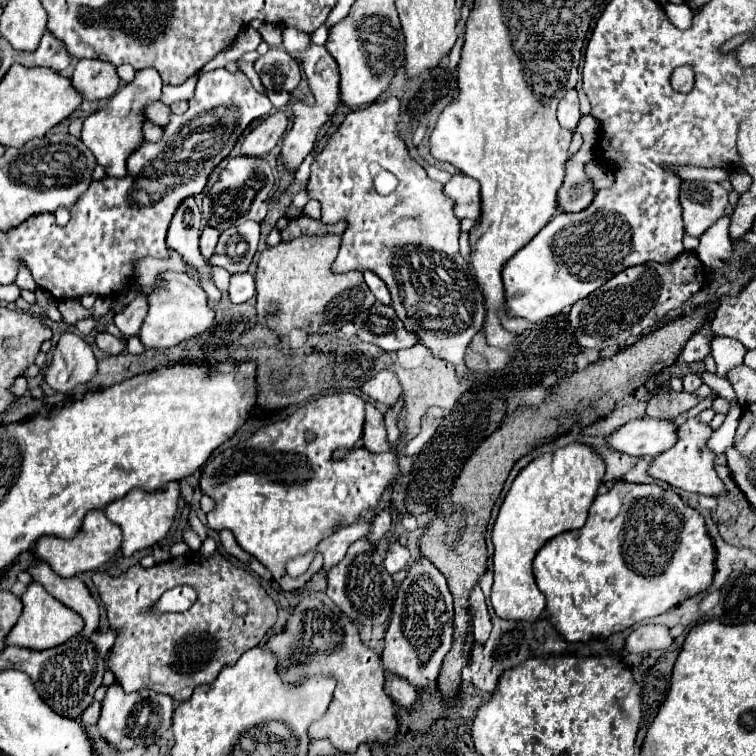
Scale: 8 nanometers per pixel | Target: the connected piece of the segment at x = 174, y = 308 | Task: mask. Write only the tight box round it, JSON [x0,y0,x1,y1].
[140,272,214,348]

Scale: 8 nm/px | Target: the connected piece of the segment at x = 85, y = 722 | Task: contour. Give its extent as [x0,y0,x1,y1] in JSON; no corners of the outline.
[82,702,100,728]

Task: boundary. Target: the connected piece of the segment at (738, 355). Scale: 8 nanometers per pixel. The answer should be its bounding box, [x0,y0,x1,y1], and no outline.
[712,336,746,378]

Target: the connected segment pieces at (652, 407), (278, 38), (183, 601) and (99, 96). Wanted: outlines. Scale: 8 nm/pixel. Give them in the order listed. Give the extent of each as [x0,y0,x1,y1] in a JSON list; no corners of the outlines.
[[646,386,714,418],[260,24,282,48],[150,586,196,614],[72,58,120,100]]

